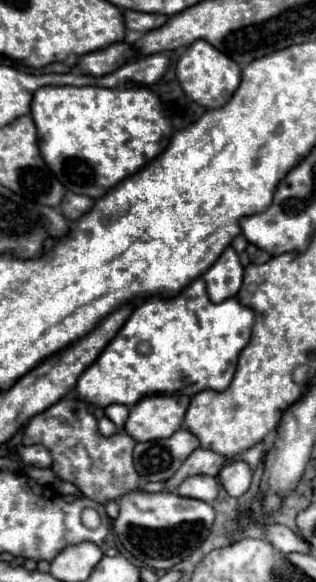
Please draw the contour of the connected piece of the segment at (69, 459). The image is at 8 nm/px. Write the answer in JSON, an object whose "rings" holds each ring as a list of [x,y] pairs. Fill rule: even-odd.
{"rings":[[[73,395],[63,397],[47,411],[35,415],[23,431],[23,443],[45,445],[53,455],[53,471],[63,481],[79,485],[77,489],[105,505],[111,499],[119,499],[121,495],[139,487],[139,475],[133,467],[133,447],[135,439],[129,435],[115,433],[111,437],[103,437],[97,429],[97,419],[87,403],[75,399]]]}

